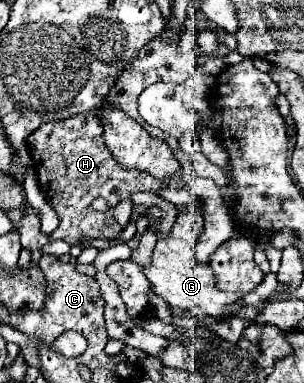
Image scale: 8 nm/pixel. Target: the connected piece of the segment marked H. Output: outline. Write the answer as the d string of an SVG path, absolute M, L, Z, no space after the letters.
M97 112L77 114L59 122L45 122L39 130L27 136L31 146L33 166L39 176L39 184L59 214L59 228L51 234L51 240L65 240L67 244L79 244L93 238L115 238L115 226L121 226L109 212L121 200L131 200L135 192L157 192L163 188L151 174L123 170L107 150L103 138L103 126Z

